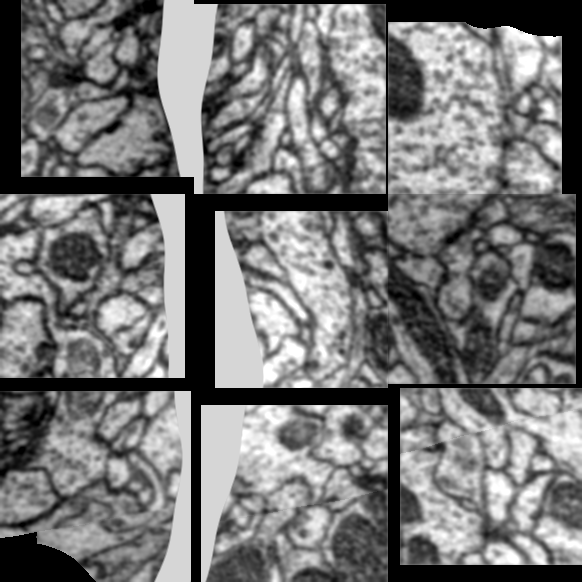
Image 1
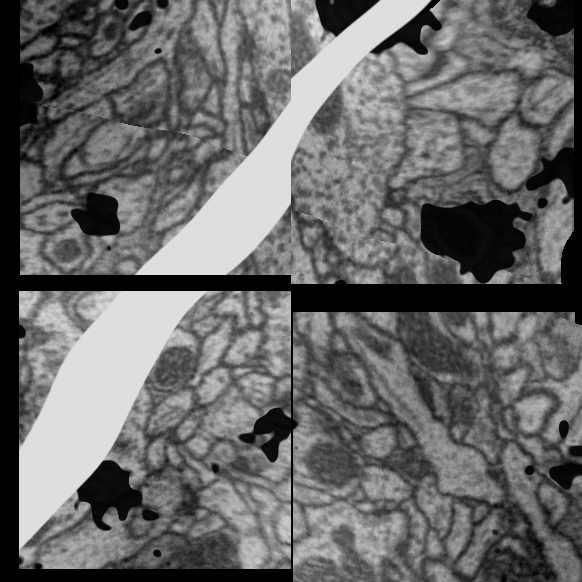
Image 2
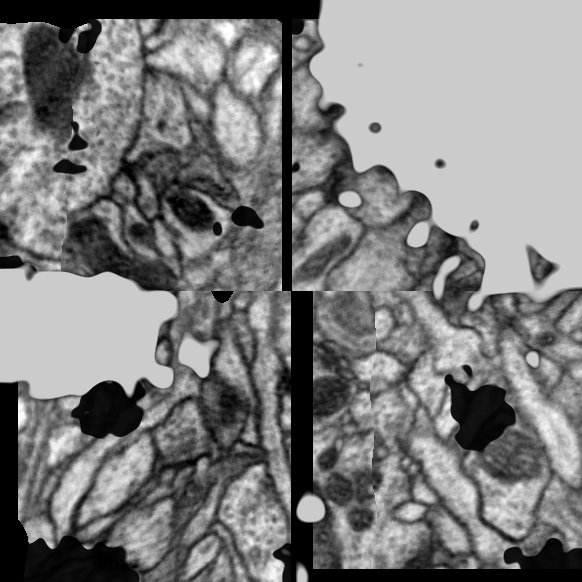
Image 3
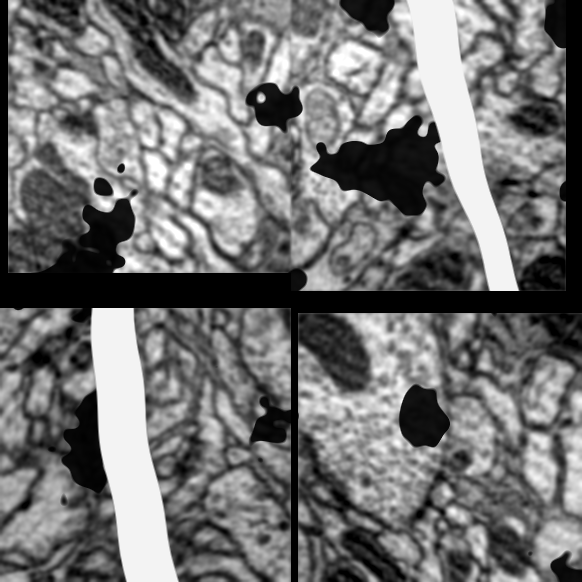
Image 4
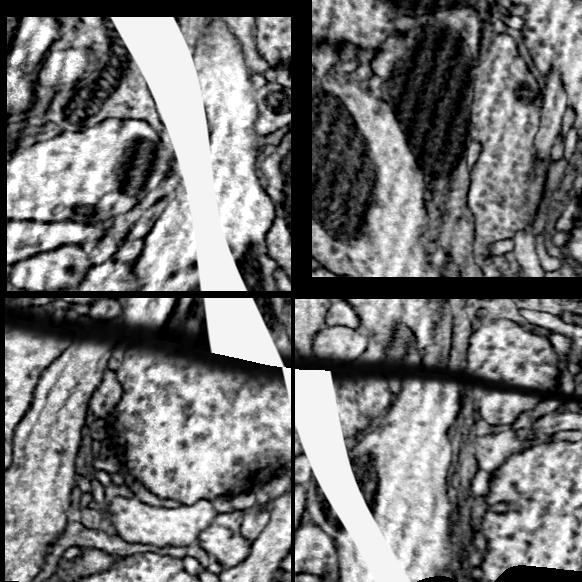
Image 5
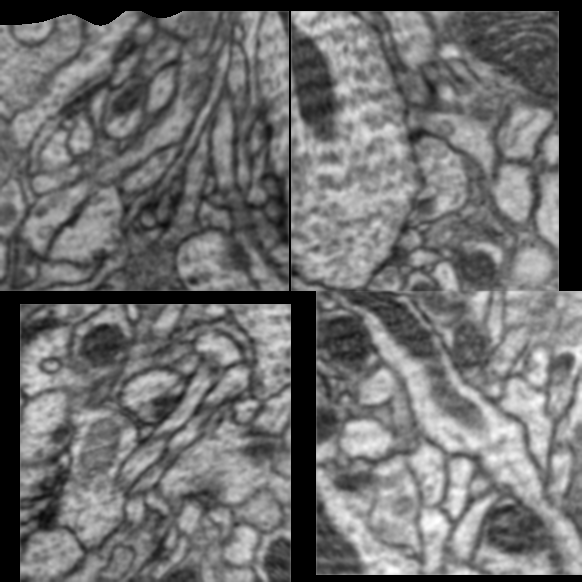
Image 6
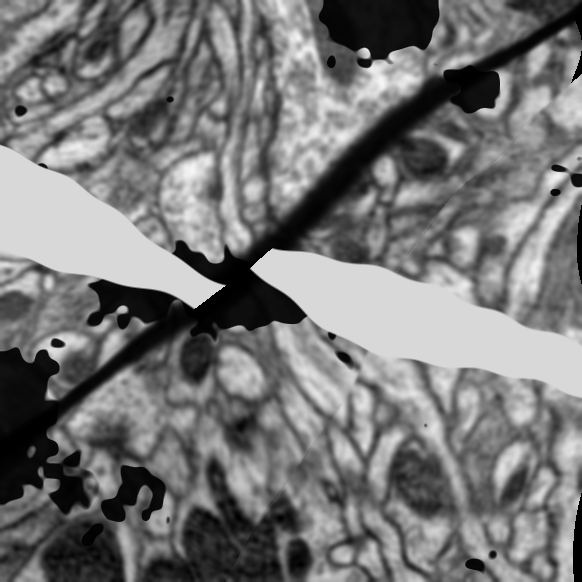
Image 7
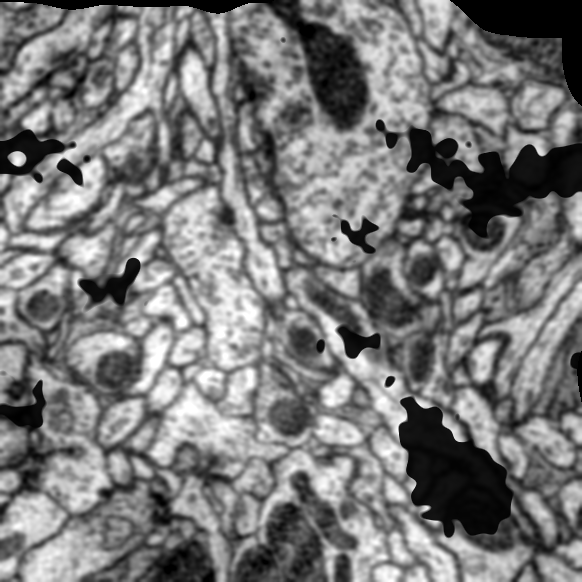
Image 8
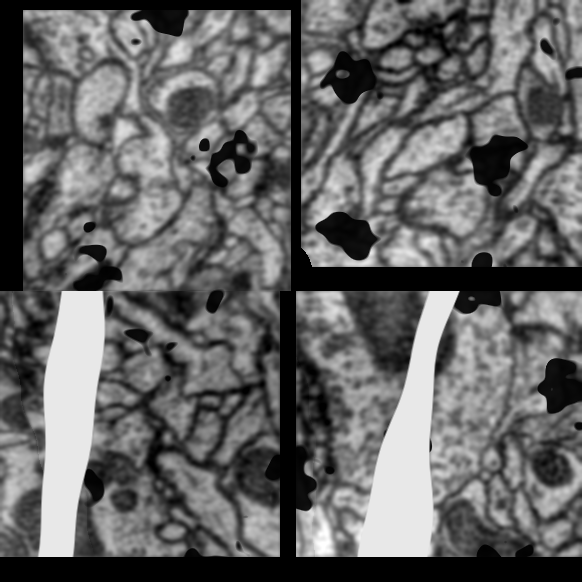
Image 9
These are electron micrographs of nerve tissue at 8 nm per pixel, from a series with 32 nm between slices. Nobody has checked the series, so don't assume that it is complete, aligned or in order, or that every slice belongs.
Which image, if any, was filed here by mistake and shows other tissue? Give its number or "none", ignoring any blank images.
5

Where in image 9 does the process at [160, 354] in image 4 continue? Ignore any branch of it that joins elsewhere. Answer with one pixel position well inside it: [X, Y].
[476, 62]

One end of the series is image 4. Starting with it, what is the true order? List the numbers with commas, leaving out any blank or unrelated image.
4, 1, 6, 7, 8, 2, 3, 9

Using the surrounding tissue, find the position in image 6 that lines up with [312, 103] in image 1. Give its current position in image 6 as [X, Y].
[236, 144]

